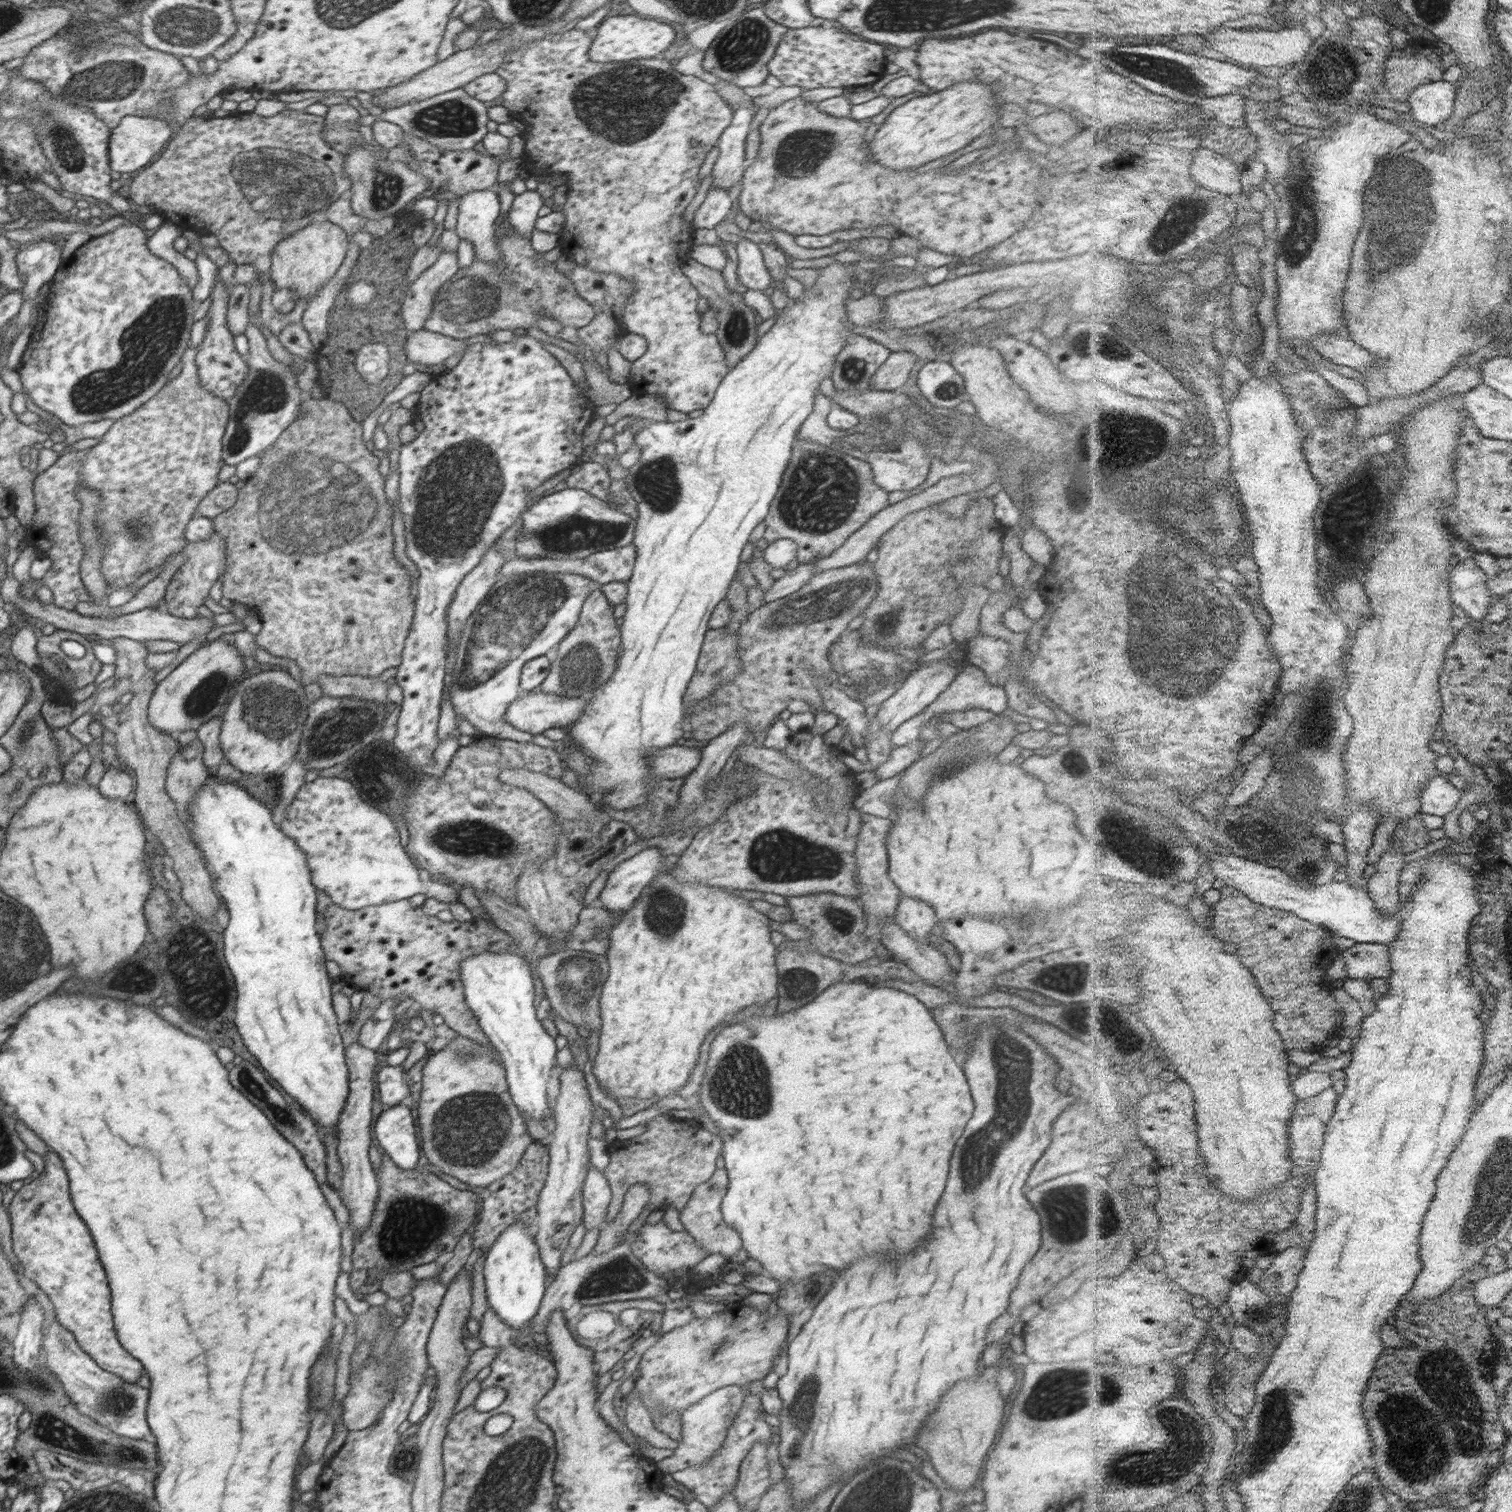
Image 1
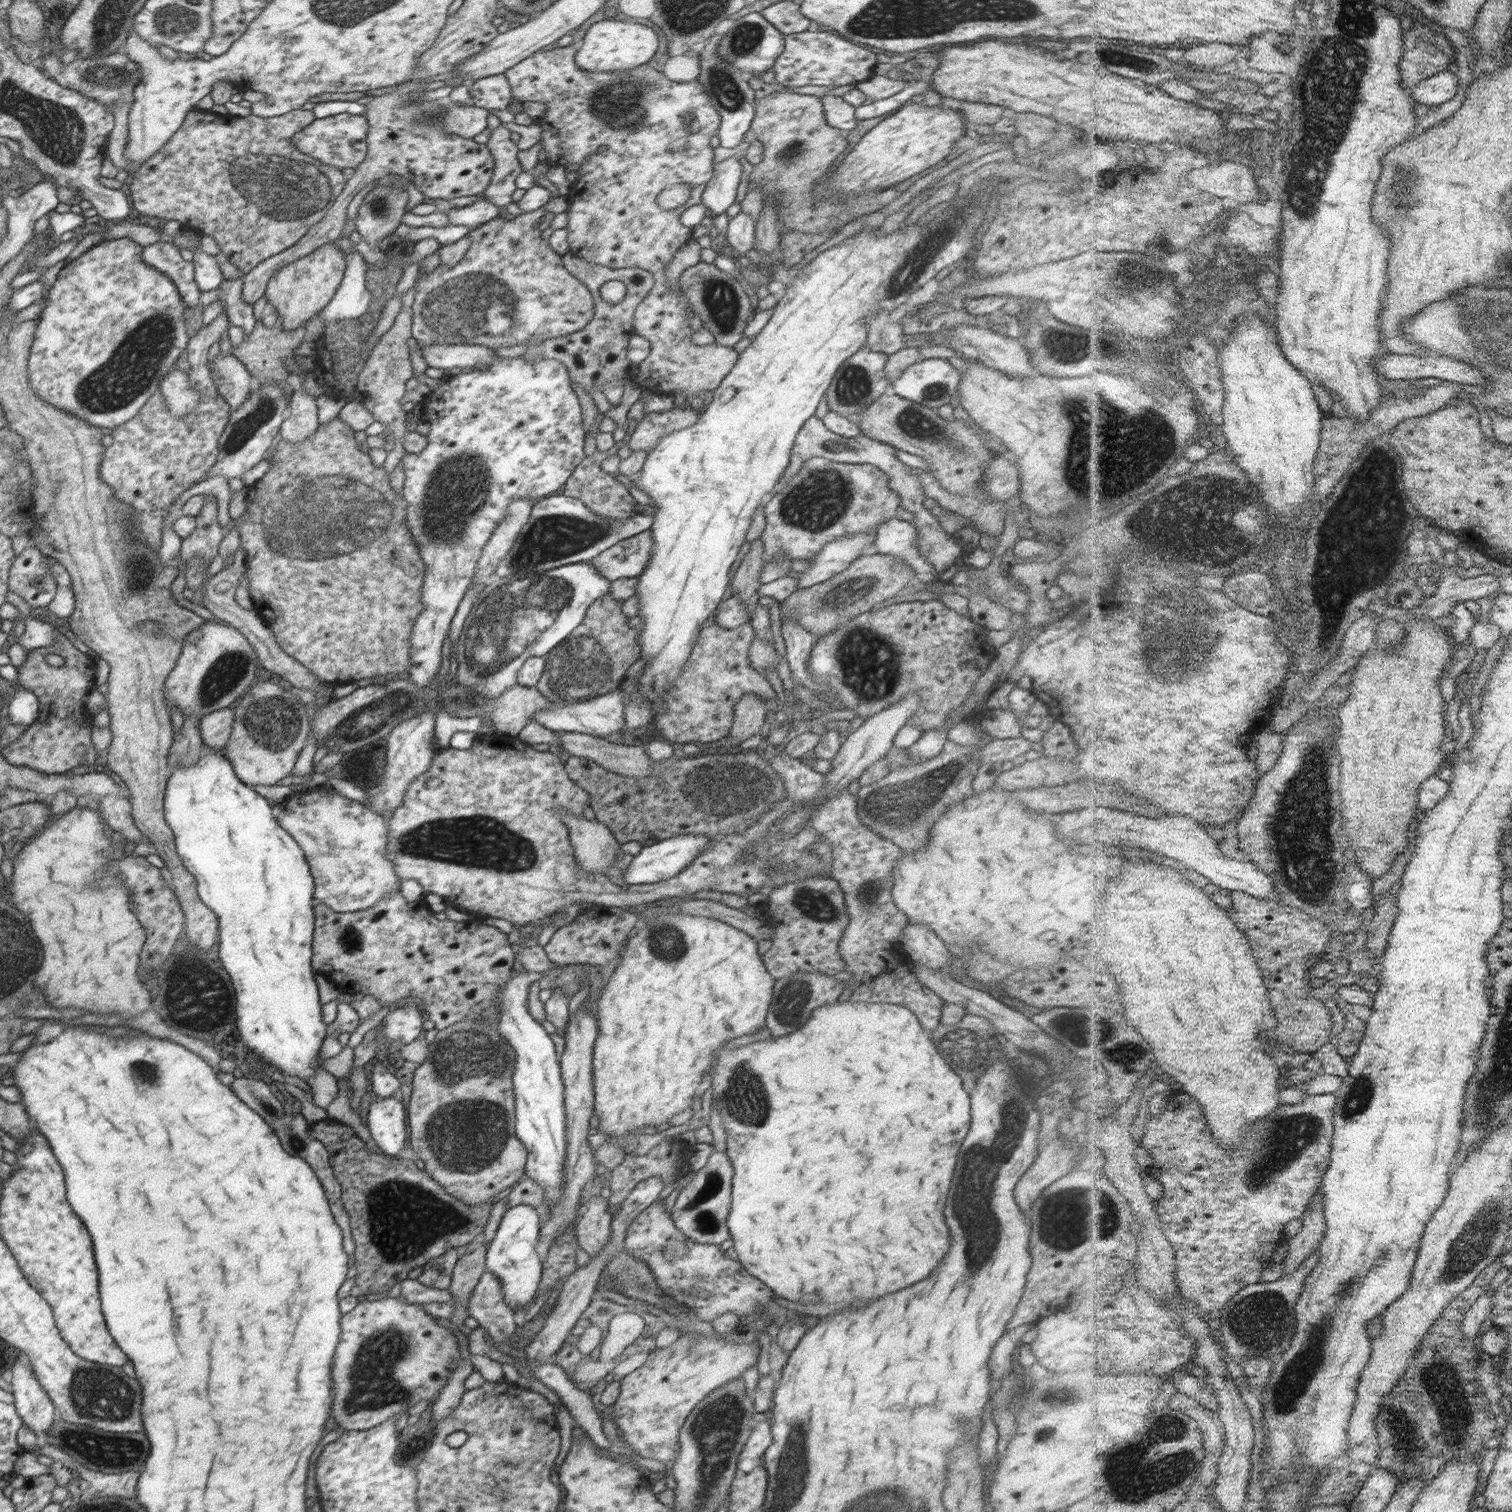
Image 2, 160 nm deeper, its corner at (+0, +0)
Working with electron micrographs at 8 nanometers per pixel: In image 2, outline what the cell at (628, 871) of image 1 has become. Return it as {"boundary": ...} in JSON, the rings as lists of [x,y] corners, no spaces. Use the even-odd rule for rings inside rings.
{"boundary":[[[683,833],[664,838],[652,846],[645,846],[640,853],[634,856],[628,869],[624,871],[623,878],[626,879],[628,884],[650,884],[672,879],[672,877],[684,871],[687,865],[695,859],[695,856],[705,850],[711,839],[711,837],[700,833]]]}

